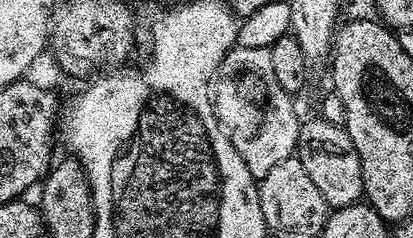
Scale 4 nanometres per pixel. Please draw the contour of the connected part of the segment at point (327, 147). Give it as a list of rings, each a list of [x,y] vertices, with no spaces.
[[[322,118],[304,119],[299,126],[297,158],[301,166],[305,166],[305,174],[309,174],[313,186],[321,190],[321,198],[325,198],[325,202],[332,209],[357,204],[364,199],[361,158],[357,154],[357,146],[353,146],[353,138],[349,138],[346,127],[333,125]]]

